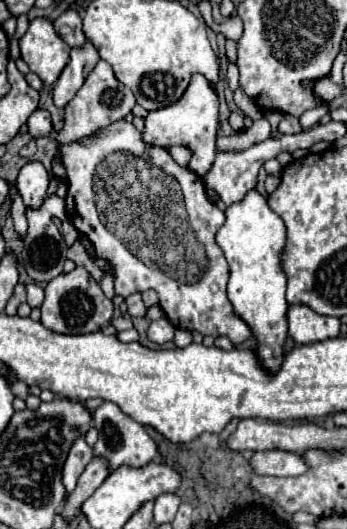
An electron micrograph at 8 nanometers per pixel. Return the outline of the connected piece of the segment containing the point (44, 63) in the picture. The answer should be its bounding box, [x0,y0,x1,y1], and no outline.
[20,16,70,84]

